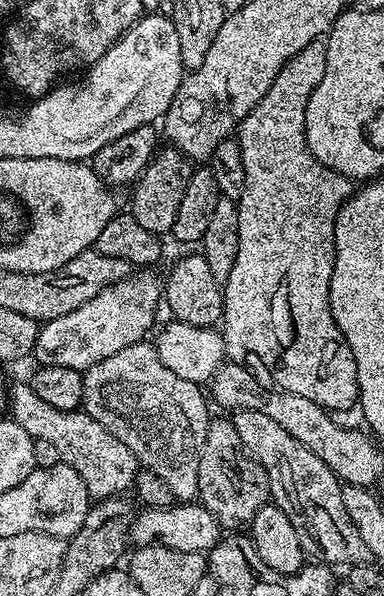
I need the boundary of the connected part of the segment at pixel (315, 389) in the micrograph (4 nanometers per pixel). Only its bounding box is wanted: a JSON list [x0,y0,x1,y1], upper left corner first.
[222,42,360,414]

